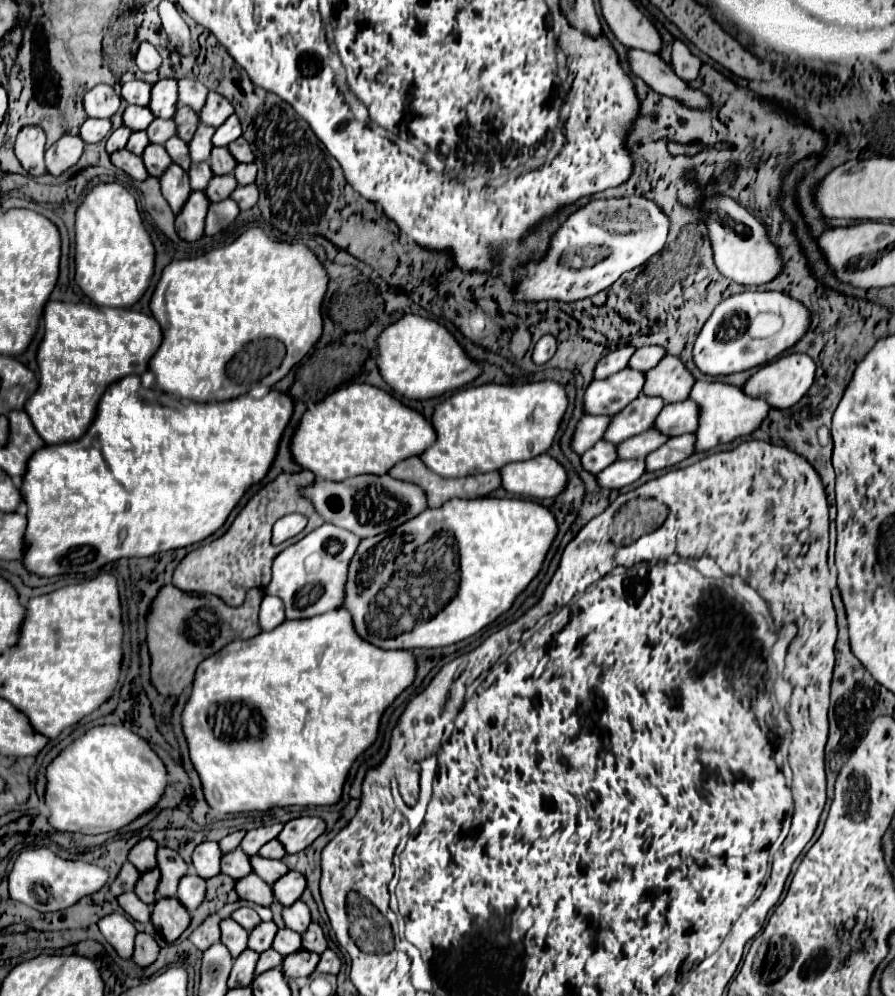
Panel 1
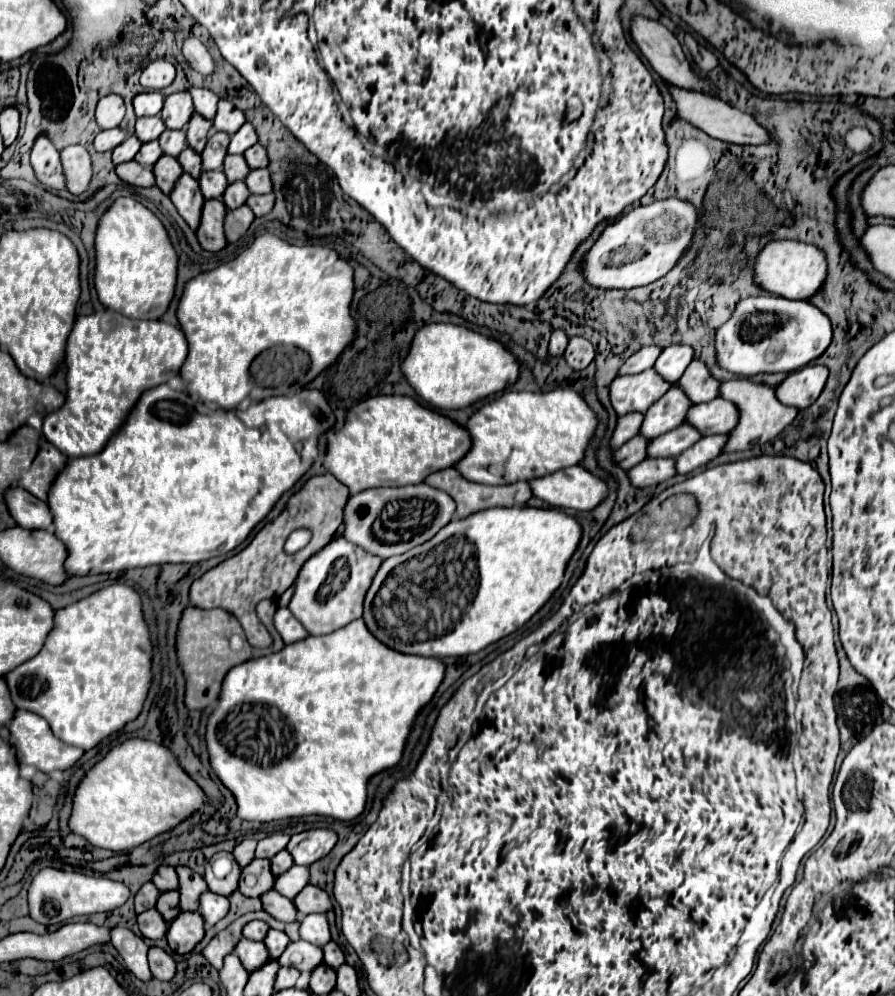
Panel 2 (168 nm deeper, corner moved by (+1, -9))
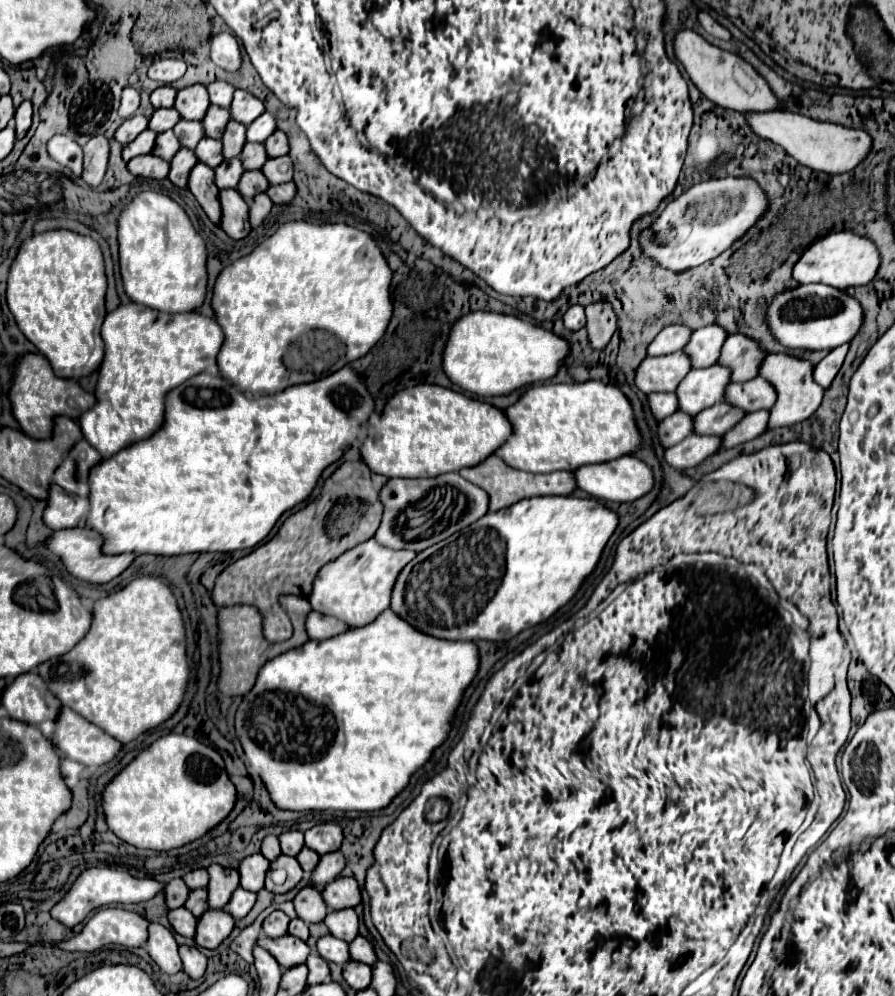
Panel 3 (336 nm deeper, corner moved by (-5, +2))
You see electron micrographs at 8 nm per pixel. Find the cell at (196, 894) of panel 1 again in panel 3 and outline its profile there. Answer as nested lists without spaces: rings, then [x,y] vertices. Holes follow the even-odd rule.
[[[236,888],[234,890],[234,896],[228,900],[228,904],[226,904],[224,910],[230,912],[230,916],[234,920],[238,920],[238,918],[244,918],[248,914],[248,910],[254,904],[254,900],[256,900],[256,894],[254,892],[248,892],[244,888]]]

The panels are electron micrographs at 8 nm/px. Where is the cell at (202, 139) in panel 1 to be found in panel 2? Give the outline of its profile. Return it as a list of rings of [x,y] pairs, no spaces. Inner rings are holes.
[[[216,131],[208,139],[206,149],[202,151],[204,171],[208,171],[208,169],[220,169],[222,167],[224,157],[226,157],[226,149],[228,149],[228,143],[230,143],[230,135],[228,133],[222,133],[222,131]]]

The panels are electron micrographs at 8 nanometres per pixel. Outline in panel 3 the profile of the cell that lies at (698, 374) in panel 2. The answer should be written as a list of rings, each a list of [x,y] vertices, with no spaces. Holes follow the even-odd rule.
[[[732,334],[726,338],[726,344],[722,346],[722,352],[716,360],[716,364],[722,364],[724,368],[730,368],[732,382],[746,382],[756,376],[760,362],[764,360],[764,352],[758,350],[758,346],[742,336]]]

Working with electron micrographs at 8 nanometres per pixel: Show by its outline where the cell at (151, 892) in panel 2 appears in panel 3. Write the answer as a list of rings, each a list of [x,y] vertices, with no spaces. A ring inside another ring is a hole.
[[[174,878],[174,880],[170,880],[170,882],[164,884],[162,892],[164,892],[168,908],[180,908],[184,904],[184,900],[186,900],[186,896],[188,896],[190,890],[188,890],[188,886],[180,878]]]

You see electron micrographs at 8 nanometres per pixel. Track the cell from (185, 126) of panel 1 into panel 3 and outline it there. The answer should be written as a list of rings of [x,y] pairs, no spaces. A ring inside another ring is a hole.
[[[210,106],[204,120],[202,120],[202,126],[204,126],[204,134],[208,138],[216,138],[220,140],[222,138],[222,132],[224,132],[224,126],[226,122],[230,120],[230,112],[226,108],[220,108],[220,106]]]

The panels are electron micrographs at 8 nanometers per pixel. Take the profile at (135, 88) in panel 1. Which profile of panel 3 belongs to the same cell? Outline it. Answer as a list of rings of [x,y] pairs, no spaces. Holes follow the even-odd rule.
[[[160,86],[150,94],[150,102],[154,108],[170,108],[174,106],[174,98],[176,98],[176,88],[172,86]]]

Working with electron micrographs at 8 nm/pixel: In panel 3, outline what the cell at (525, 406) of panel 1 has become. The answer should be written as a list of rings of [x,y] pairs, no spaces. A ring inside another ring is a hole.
[[[596,380],[572,382],[572,384],[532,384],[518,398],[516,404],[504,410],[512,424],[512,434],[494,452],[502,462],[512,468],[526,472],[554,472],[554,470],[576,470],[584,464],[608,462],[634,452],[640,444],[640,434],[634,424],[634,414],[628,398],[612,384],[602,384]]]

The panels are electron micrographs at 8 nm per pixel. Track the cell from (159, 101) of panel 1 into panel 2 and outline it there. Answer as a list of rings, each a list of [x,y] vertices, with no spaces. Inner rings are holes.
[[[180,91],[180,93],[168,95],[160,115],[162,115],[166,127],[180,127],[180,129],[184,129],[184,125],[194,115],[194,103],[192,103],[190,93],[188,91]]]

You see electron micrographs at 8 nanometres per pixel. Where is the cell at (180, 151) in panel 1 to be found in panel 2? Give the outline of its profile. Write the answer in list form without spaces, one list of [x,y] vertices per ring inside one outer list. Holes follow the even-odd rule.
[[[184,149],[182,153],[180,153],[180,157],[178,157],[178,161],[180,161],[180,165],[184,167],[184,171],[188,173],[188,175],[192,175],[194,179],[200,179],[200,173],[202,173],[202,157],[194,151],[194,149]]]

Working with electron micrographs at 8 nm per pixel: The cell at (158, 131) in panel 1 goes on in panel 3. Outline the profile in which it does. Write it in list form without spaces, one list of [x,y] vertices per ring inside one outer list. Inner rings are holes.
[[[180,120],[178,126],[172,128],[174,134],[178,136],[180,144],[186,148],[196,148],[196,144],[204,138],[204,128],[202,122],[194,122],[194,120]]]

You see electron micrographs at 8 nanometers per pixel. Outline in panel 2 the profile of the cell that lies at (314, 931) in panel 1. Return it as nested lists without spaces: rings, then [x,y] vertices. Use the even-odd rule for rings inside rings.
[[[330,941],[326,947],[324,947],[324,963],[332,969],[338,969],[340,965],[344,965],[344,951],[340,949],[338,943]]]

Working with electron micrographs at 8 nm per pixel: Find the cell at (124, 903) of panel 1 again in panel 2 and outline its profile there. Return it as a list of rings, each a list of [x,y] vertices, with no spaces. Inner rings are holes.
[[[148,909],[138,915],[138,927],[148,939],[164,939],[168,933],[168,923],[156,909]]]

